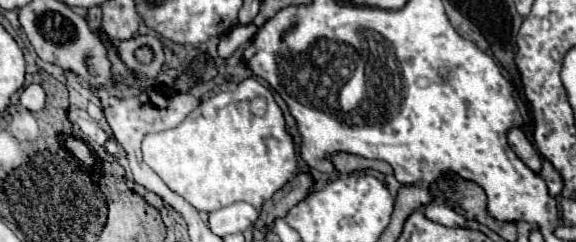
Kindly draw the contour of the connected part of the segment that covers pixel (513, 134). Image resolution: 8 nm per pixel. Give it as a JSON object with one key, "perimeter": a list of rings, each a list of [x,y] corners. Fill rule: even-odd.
{"perimeter":[[[514,127],[514,129],[510,129],[510,133],[508,133],[508,143],[510,143],[510,147],[514,149],[514,153],[516,153],[534,173],[540,171],[542,161],[540,161],[538,153],[534,151],[534,147],[530,145],[530,141],[526,139],[526,135],[522,133],[520,128]]]}

